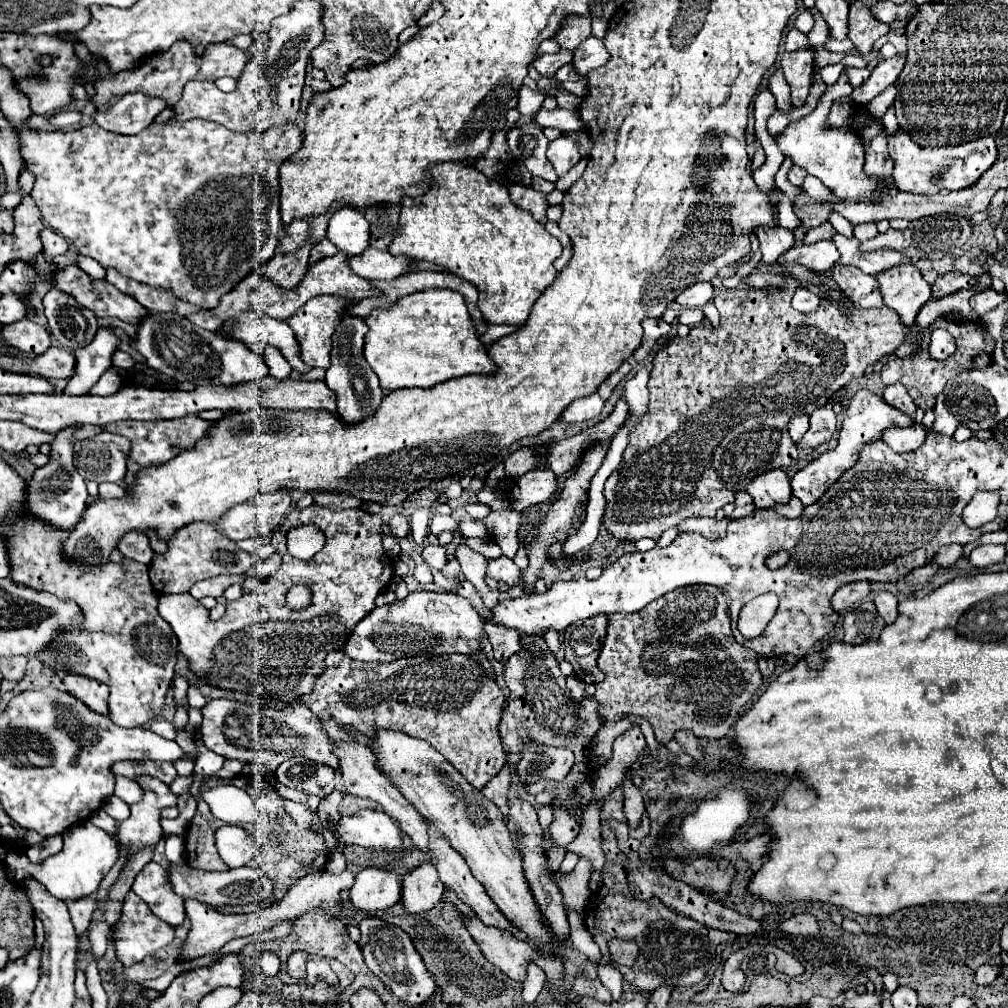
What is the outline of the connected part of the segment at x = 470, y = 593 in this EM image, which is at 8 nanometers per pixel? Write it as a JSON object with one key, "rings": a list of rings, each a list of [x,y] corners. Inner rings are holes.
{"rings":[[[463,581],[461,585],[459,585],[459,589],[457,589],[457,593],[461,595],[461,597],[465,597],[473,607],[475,607],[475,611],[479,611],[479,615],[483,617],[489,617],[491,613],[489,613],[489,609],[483,605],[483,601],[481,601],[481,597],[477,595],[477,591],[475,591],[475,587],[469,583],[469,581]]]}

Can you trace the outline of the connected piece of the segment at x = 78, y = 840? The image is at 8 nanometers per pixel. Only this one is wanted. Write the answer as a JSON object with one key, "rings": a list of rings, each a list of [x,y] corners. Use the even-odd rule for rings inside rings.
{"rings":[[[81,821],[81,823],[73,825],[71,829],[67,829],[67,833],[63,833],[61,853],[47,857],[41,865],[31,863],[24,853],[10,851],[5,860],[5,866],[8,877],[14,882],[21,883],[26,876],[31,875],[39,883],[43,883],[53,897],[57,897],[61,901],[71,901],[71,899],[81,899],[81,897],[93,895],[95,889],[99,887],[101,879],[117,863],[117,857],[119,857],[117,837],[95,827],[91,821]]]}

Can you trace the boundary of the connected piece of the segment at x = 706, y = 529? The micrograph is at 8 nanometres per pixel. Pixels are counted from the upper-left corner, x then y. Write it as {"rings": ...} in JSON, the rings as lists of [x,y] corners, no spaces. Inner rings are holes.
{"rings":[[[698,517],[689,518],[682,521],[677,530],[681,533],[699,533],[707,539],[719,540],[725,537],[727,533],[727,525],[729,525],[729,517],[717,519],[717,517]]]}

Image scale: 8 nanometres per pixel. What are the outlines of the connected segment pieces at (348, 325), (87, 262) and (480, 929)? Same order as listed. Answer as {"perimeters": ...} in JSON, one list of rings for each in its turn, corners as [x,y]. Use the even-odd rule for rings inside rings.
{"perimeters":[[[[345,315],[345,317],[341,317],[341,321],[331,337],[333,339],[331,367],[327,369],[325,383],[337,395],[337,413],[347,423],[355,423],[355,421],[361,421],[363,417],[371,417],[371,413],[375,413],[379,401],[383,399],[379,379],[363,357],[363,337],[367,331],[369,331],[369,325],[365,323],[363,317]]],[[[77,255],[77,257],[75,257],[75,263],[77,263],[85,273],[89,273],[91,277],[95,277],[95,279],[105,279],[105,269],[103,269],[95,259],[85,257],[85,255]]],[[[477,917],[465,919],[465,925],[489,963],[517,983],[527,979],[527,967],[537,959],[537,951],[531,949],[525,939],[519,939],[505,929],[487,927]]]]}

